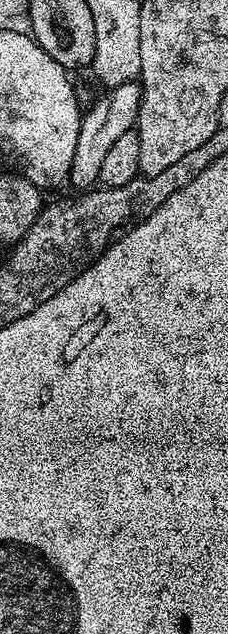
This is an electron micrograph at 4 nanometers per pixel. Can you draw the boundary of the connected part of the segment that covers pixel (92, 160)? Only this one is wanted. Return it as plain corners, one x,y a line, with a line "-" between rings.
135,81
111,87
105,92
106,99
98,99
94,105
83,114
80,125
80,137
76,137
76,157
72,157
69,186
75,187
75,192
82,193
93,188
99,182
100,165
104,165
104,156
112,141
116,141
123,133
135,130
138,122
138,110
142,104
142,85

